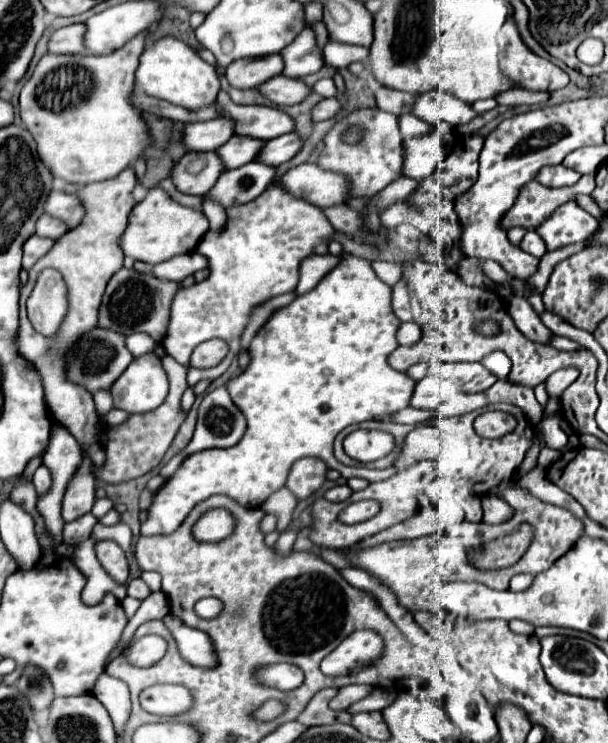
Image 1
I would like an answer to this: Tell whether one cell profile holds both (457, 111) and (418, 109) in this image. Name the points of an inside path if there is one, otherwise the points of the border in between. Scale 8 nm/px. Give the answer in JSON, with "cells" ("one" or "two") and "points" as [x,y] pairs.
{"cells":"one","points":[[438,114]]}

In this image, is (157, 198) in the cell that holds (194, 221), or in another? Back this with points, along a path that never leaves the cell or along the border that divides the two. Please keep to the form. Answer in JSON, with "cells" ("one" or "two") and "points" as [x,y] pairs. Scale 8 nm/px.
{"cells":"one","points":[[173,209]]}

